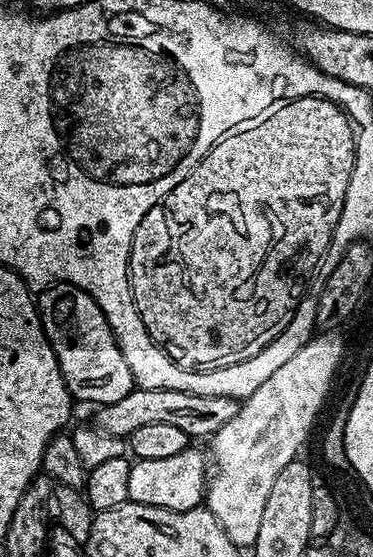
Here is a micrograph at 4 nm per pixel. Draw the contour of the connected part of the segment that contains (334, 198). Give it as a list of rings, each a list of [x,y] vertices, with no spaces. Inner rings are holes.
[[[302,97],[296,101],[285,101],[272,109],[266,117],[238,131],[232,131],[217,141],[199,160],[197,167],[193,167],[191,174],[181,179],[181,183],[177,183],[177,187],[173,187],[169,195],[165,195],[143,216],[135,229],[131,244],[131,294],[139,318],[145,323],[152,339],[167,352],[169,359],[176,361],[182,369],[190,371],[229,367],[233,363],[241,363],[241,359],[252,357],[283,330],[284,318],[295,312],[295,306],[305,292],[303,284],[306,283],[307,276],[314,271],[318,261],[324,260],[327,248],[331,245],[331,236],[345,203],[345,191],[353,175],[354,162],[355,130],[351,118],[343,112],[340,105],[328,101],[326,97]]]

